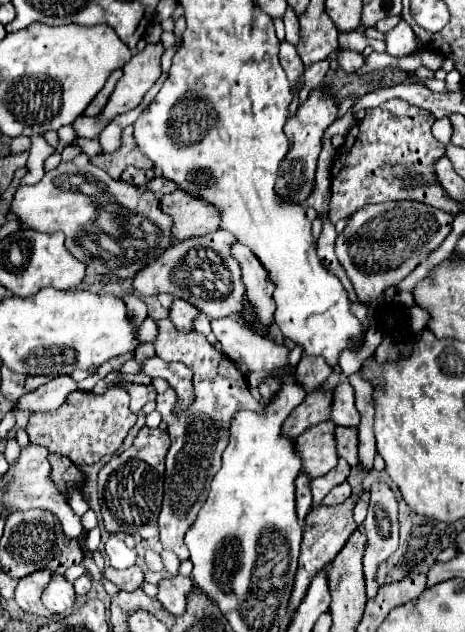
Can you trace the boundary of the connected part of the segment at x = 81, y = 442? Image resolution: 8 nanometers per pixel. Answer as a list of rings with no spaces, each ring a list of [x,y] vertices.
[[[108,386],[102,396],[92,392],[72,392],[68,400],[52,410],[52,412],[34,412],[30,414],[26,432],[32,444],[44,446],[50,452],[68,456],[74,464],[96,464],[104,456],[116,454],[116,450],[124,444],[128,432],[136,424],[136,414],[128,408],[128,394],[122,388]]]

